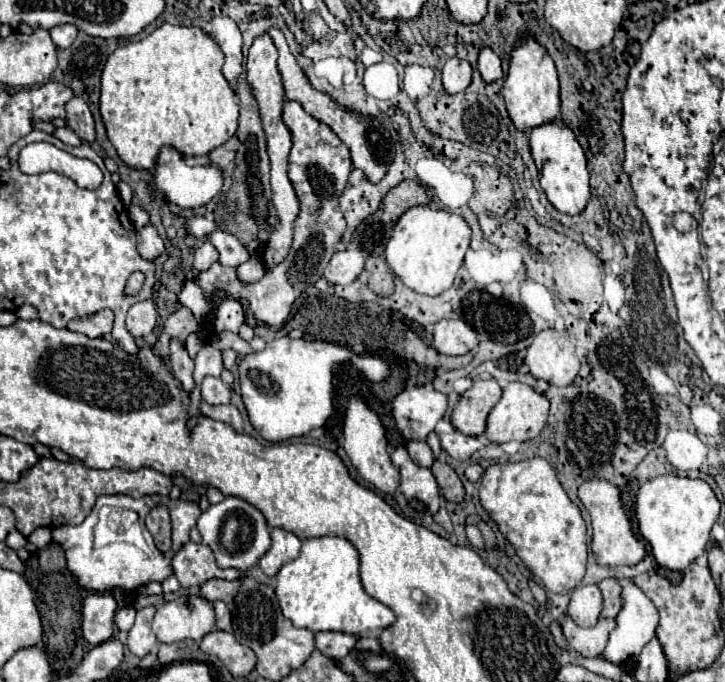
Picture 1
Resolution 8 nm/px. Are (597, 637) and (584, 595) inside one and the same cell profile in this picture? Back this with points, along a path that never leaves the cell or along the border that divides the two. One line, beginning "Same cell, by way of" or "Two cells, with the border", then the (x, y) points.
Two cells, with the border (566, 615), (569, 615), (579, 626), (585, 628), (595, 626), (595, 624), (600, 620), (601, 617)

